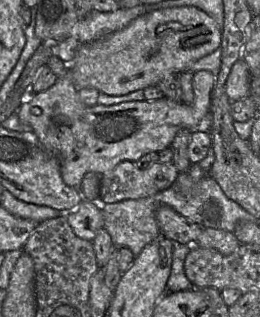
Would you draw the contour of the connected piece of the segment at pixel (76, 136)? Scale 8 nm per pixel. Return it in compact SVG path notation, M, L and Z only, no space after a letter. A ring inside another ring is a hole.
M68 69L67 73L63 77L58 78L57 81L54 83L54 85L48 90L44 92L39 92L36 94L31 93L29 96L26 96L26 97L32 96L32 99L30 101L21 103L16 113L21 123L31 128L32 132L36 135L42 147L58 160L60 164L61 176L62 176L64 183L70 187L79 189L82 179L86 173L95 172L102 176L102 174L113 169L120 162L123 162L125 160L136 162L147 153L150 153L150 152L159 153L161 150L171 147L171 144L176 134L182 129L188 129L190 131L193 131L200 127L203 127L205 123L207 122L207 119L211 111L212 90L214 86L215 86L215 76L210 71L200 70L200 71L195 72L193 76L193 89L194 89L195 97L194 97L194 101L192 104L186 104L184 102L176 102L167 97L164 97L162 99L158 99L154 101L147 101L147 100L131 101L131 102L123 102L119 104L114 104L110 106L96 104L94 106L89 107L83 104L82 101L80 100L79 92L73 84L72 76Z

